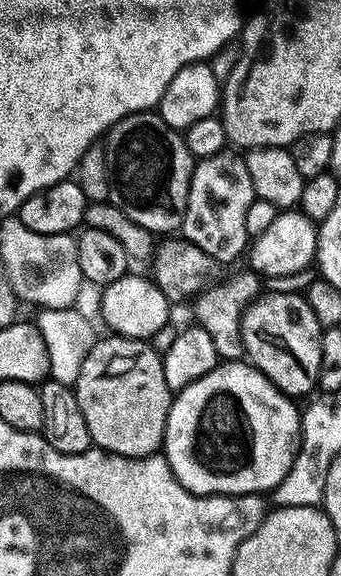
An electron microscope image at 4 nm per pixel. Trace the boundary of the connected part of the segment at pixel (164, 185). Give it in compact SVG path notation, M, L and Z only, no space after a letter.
M159 113L127 114L109 128L103 148L108 169L108 201L122 208L122 212L126 212L134 224L142 224L142 228L149 230L153 236L168 236L179 231L184 225L194 165L190 148L186 148L184 143L183 133L170 128L170 124L161 120Z

